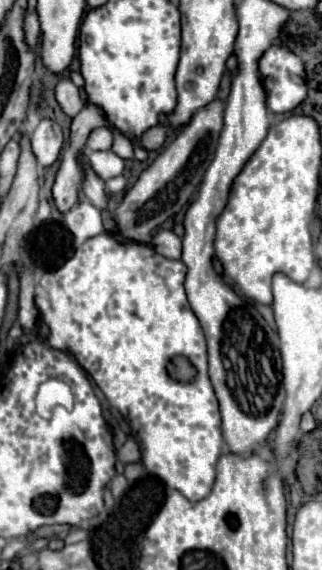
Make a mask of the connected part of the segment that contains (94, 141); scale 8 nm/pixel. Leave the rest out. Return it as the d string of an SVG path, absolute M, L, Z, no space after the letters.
M106 126L96 128L90 134L86 146L88 146L88 150L110 150L112 148L112 132L110 132L110 128L106 128Z

